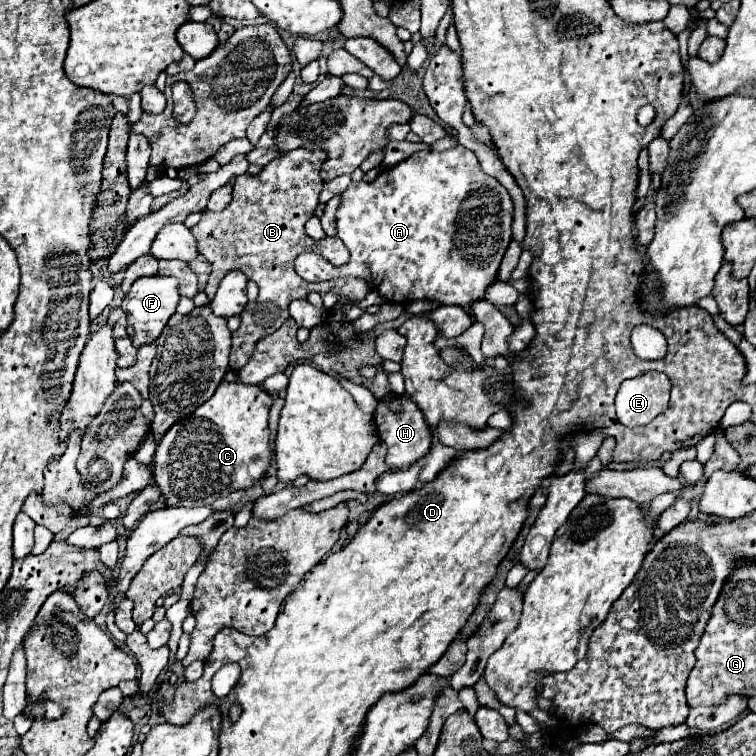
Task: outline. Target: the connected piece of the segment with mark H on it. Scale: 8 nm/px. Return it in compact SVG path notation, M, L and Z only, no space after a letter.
M398 396L402 408L400 412L394 412L390 410L388 406L388 400L380 400L378 402L378 408L374 412L374 422L376 422L376 430L378 430L378 438L388 446L388 454L386 454L386 464L390 468L396 468L396 470L402 470L402 468L408 468L410 464L414 464L416 460L420 460L424 454L428 454L430 450L430 430L426 426L426 420L422 416L422 412L418 412L416 404L406 396Z

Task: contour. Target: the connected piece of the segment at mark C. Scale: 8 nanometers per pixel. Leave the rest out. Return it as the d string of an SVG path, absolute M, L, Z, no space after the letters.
M226 382L218 384L214 396L200 404L192 416L168 428L166 436L156 446L154 452L154 482L158 484L166 506L180 506L180 508L196 508L208 506L214 500L240 490L250 488L260 482L272 460L272 436L268 428L268 412L272 406L272 396L256 384L242 384L242 382Z

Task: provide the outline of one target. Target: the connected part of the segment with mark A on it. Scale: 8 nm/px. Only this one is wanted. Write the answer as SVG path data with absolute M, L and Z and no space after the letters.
M458 144L444 152L416 152L400 164L382 170L374 182L352 182L342 194L336 228L340 240L350 250L348 264L334 266L314 252L304 252L296 258L294 266L308 282L324 282L338 276L362 278L390 304L406 306L416 300L428 300L440 306L462 306L470 312L472 304L484 300L486 290L498 278L500 262L512 240L512 214L510 194L480 168L472 150Z

